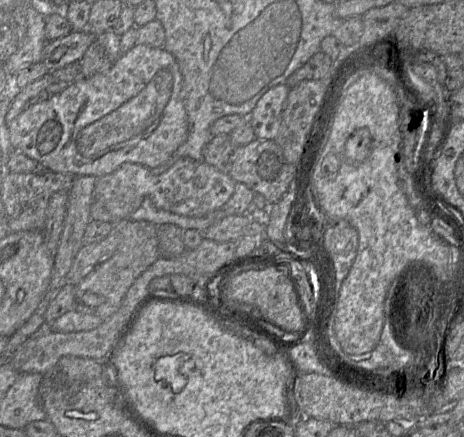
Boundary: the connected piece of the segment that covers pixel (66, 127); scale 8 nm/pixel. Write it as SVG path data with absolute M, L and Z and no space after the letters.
M135 44L128 52L121 54L112 67L89 78L78 78L60 93L30 105L9 124L10 141L16 149L28 157L39 161L48 170L73 176L93 176L100 178L116 171L124 163L134 163L149 169L166 163L186 140L188 135L188 118L182 100L182 74L176 58L164 47L153 47L145 44Z

